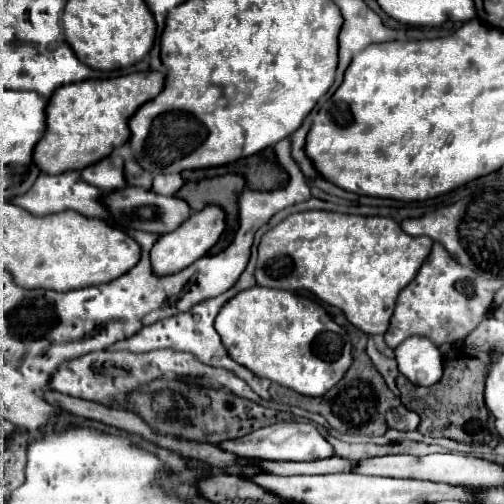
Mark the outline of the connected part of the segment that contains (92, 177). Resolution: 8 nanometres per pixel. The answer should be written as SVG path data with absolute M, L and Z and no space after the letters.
M109 155L103 161L89 165L81 171L81 177L103 193L111 193L111 189L121 189L123 185L127 185L123 173L123 159L119 155Z

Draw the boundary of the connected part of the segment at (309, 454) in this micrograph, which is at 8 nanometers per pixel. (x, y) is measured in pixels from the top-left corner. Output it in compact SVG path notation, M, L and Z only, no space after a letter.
M275 423L263 429L257 429L241 439L223 441L219 445L221 449L235 453L245 459L261 459L261 461L317 461L317 459L329 459L335 455L333 445L323 439L323 435L315 429L311 423Z

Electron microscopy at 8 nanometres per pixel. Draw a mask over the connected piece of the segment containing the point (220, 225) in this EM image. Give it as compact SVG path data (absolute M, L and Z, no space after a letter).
M207 205L201 211L195 211L179 229L159 237L155 247L151 249L151 263L155 273L175 273L203 257L221 237L225 231L225 211L217 205Z

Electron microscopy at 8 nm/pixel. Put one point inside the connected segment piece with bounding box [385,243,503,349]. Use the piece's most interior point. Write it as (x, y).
(445, 303)

